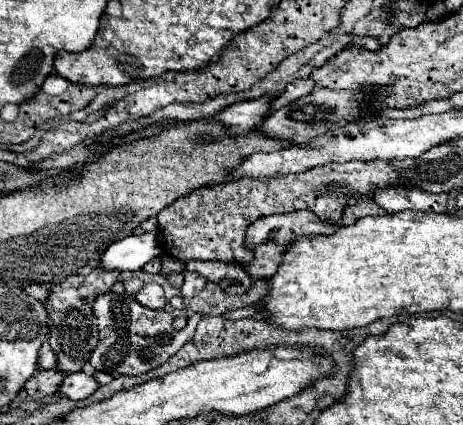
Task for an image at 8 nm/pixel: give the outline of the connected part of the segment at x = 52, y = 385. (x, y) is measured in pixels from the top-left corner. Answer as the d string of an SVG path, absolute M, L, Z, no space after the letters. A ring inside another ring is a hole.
M37 371L25 383L25 391L29 393L31 399L45 399L45 397L53 395L59 389L63 377L65 375L61 371Z

